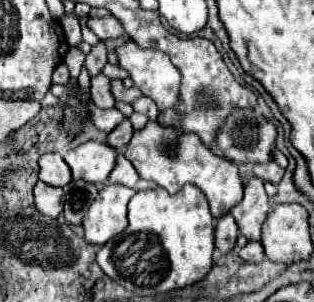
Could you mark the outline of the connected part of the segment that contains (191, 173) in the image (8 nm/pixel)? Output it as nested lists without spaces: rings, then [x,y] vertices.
[[[151,120],[143,130],[133,134],[131,142],[127,144],[125,156],[141,178],[159,184],[161,188],[169,190],[169,194],[175,194],[187,182],[201,188],[215,218],[229,212],[229,208],[243,198],[243,182],[239,178],[237,164],[227,162],[227,158],[223,156],[217,156],[213,148],[209,144],[203,144],[197,134],[183,132],[179,126],[167,126]]]

